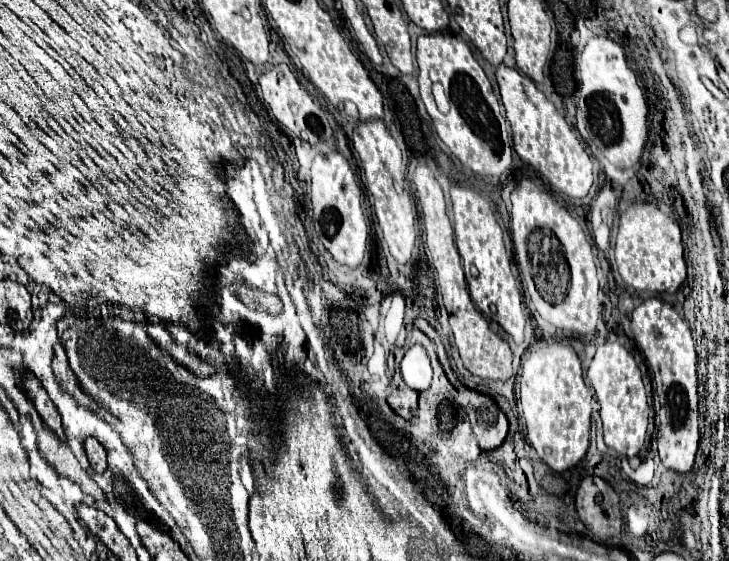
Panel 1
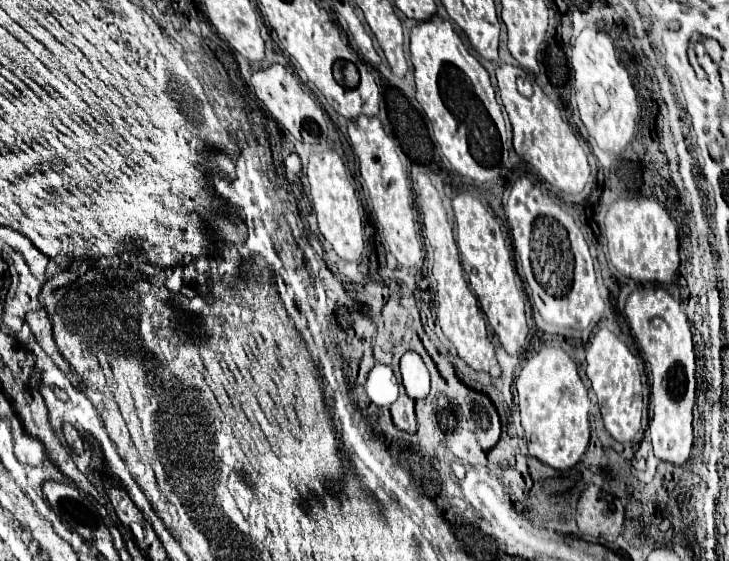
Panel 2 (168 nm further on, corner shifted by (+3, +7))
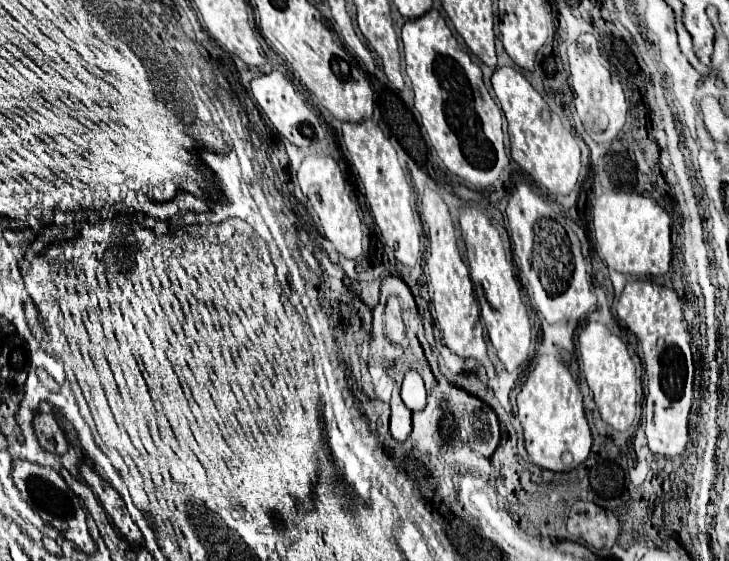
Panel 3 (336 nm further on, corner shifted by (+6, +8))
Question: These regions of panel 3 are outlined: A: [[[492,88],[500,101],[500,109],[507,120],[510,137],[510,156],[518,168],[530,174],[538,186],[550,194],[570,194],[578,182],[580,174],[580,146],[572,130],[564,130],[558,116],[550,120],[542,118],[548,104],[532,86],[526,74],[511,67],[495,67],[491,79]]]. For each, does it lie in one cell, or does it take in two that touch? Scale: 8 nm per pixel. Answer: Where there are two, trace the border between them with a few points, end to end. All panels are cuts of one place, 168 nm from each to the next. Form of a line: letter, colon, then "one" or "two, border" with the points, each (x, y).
A: one

